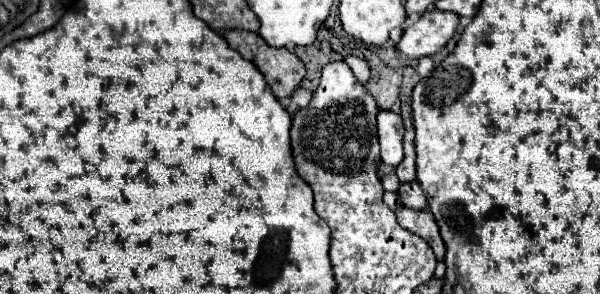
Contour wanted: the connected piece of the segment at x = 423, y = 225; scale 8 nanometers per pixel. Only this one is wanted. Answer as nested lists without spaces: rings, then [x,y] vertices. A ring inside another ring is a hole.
[[[401,206],[395,210],[395,216],[397,216],[397,222],[407,228],[409,232],[421,236],[435,252],[435,256],[439,260],[443,260],[445,256],[445,246],[443,246],[443,240],[439,236],[439,228],[437,228],[437,222],[433,218],[433,214],[423,208],[423,210],[413,210],[413,208],[407,208],[407,206]]]

